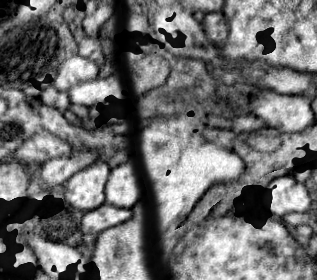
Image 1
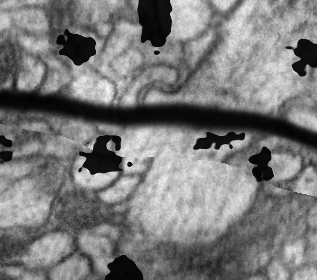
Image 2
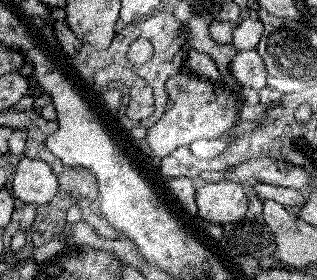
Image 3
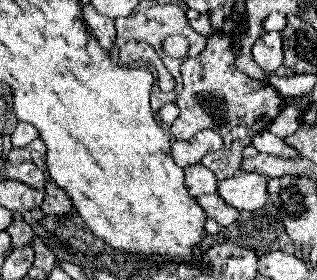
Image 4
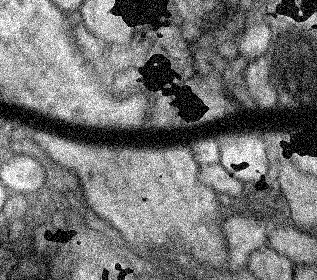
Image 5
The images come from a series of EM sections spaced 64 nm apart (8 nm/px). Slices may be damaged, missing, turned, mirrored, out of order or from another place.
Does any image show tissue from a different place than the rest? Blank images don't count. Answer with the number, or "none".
none

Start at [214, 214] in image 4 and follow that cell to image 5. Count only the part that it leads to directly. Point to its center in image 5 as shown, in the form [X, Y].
[219, 179]

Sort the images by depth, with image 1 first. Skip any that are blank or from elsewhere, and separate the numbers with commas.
1, 3, 5, 2, 4

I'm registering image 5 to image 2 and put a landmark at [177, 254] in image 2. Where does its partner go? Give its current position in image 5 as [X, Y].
[162, 245]

